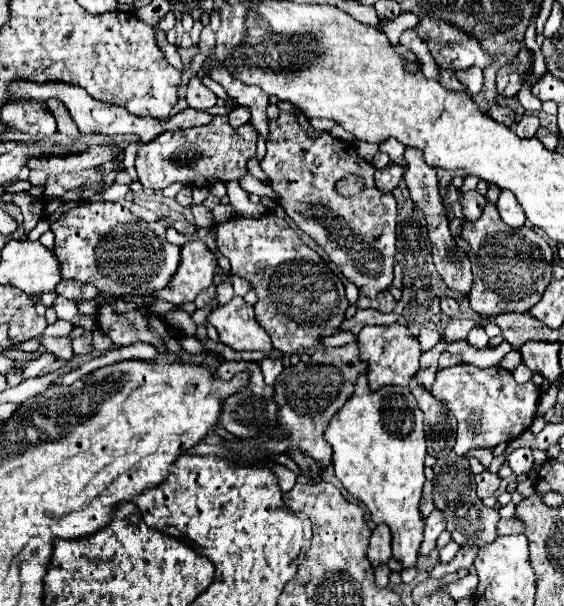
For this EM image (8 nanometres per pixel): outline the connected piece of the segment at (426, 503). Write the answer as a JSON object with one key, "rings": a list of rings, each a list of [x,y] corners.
{"rings":[[[426,482],[424,484],[424,490],[422,490],[422,500],[420,500],[420,514],[422,514],[422,520],[426,520],[426,516],[434,510],[434,504],[432,504],[432,484]]]}

